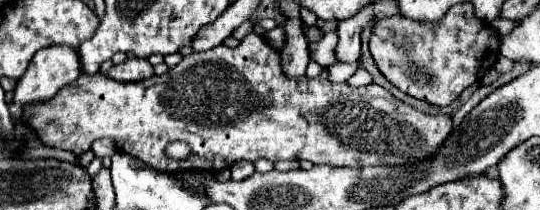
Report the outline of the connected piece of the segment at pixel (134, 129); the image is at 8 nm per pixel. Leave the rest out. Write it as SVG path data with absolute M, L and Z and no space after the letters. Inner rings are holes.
M249 33L237 49L219 45L203 53L187 55L159 81L157 75L137 83L121 83L101 73L79 75L77 81L65 85L51 101L29 105L25 109L25 121L33 125L43 145L69 151L75 157L89 151L93 141L111 137L119 151L167 173L189 169L215 173L231 167L239 159L269 159L273 163L281 159L309 159L333 167L417 163L433 155L451 133L449 115L427 115L413 109L375 83L367 87L333 83L329 81L327 69L319 77L287 77L279 53L257 33ZM173 141L185 141L189 145L191 155L185 161L165 155L167 145Z

